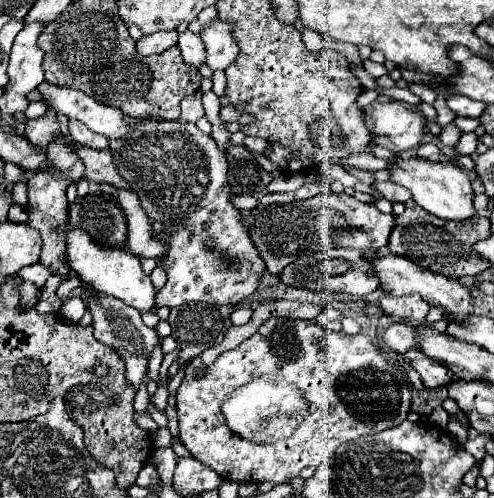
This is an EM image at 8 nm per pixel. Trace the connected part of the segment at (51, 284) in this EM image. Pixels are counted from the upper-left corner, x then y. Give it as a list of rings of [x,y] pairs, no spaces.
[[[55,275],[47,280],[41,290],[39,302],[37,302],[39,312],[57,312],[61,308],[61,300],[56,295],[56,290],[64,281],[66,281],[66,278]]]

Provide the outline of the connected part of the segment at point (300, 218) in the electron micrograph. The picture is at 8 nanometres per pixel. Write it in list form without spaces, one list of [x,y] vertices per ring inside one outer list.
[[[327,192],[307,200],[263,206],[249,212],[241,212],[241,220],[251,234],[259,256],[265,260],[267,272],[277,276],[287,264],[299,256],[311,256],[323,246],[331,248],[357,248],[357,250],[379,250],[387,246],[389,234],[395,226],[393,214],[379,212],[373,204],[359,202],[345,192]]]

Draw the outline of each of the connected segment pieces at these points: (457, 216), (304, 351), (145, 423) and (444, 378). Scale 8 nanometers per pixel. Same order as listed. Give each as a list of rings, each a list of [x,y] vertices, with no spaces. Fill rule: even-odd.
[[[393,156],[387,170],[391,170],[391,182],[405,186],[413,194],[415,204],[427,210],[429,214],[435,214],[443,220],[465,220],[475,216],[475,210],[471,206],[473,188],[467,172],[463,172],[459,166],[439,164],[417,156],[411,156],[409,160],[403,160],[401,156]]]
[[[269,318],[251,338],[241,342],[237,348],[223,352],[215,366],[211,366],[211,370],[203,378],[195,378],[197,366],[199,358],[187,362],[183,370],[185,378],[177,390],[181,442],[193,458],[213,468],[225,480],[233,482],[289,482],[303,468],[317,468],[321,462],[329,460],[339,444],[363,434],[377,434],[387,428],[399,426],[407,418],[411,406],[411,388],[407,382],[407,374],[399,366],[391,364],[377,350],[369,336],[361,333],[346,335],[341,332],[325,332],[317,322]]]
[[[135,412],[135,421],[139,424],[139,426],[141,426],[141,428],[149,433],[156,432],[159,429],[156,422],[147,414]]]
[[[409,350],[403,354],[403,358],[409,358],[411,366],[421,374],[423,384],[427,388],[437,388],[437,386],[445,386],[447,382],[451,382],[451,372],[447,372],[447,368],[443,368],[443,364],[423,356],[423,352],[419,350]]]

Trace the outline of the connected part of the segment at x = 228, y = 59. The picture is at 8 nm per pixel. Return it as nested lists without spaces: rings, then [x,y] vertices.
[[[215,18],[215,22],[201,32],[201,40],[207,50],[207,66],[215,70],[229,68],[239,54],[239,48],[235,40],[231,40],[231,30],[227,28],[227,22]]]

